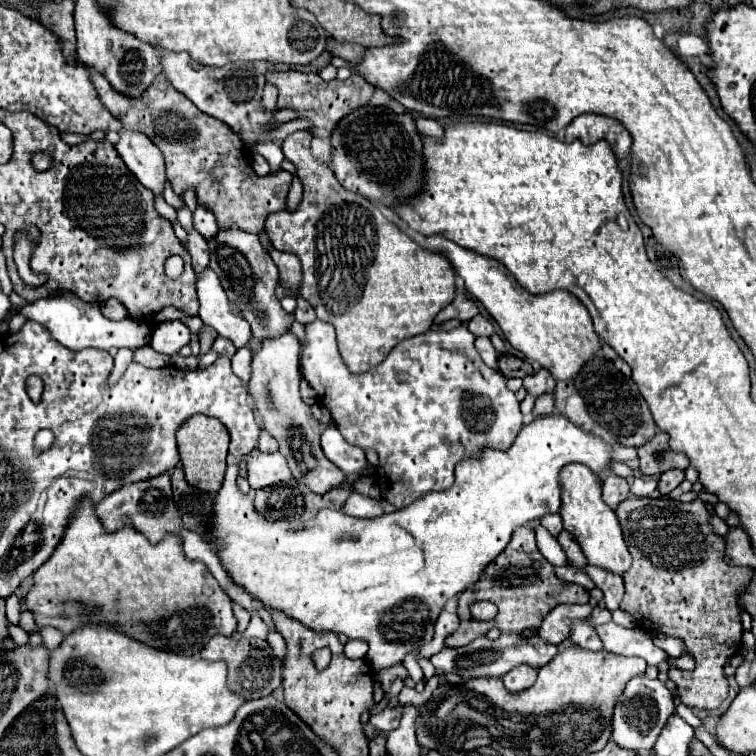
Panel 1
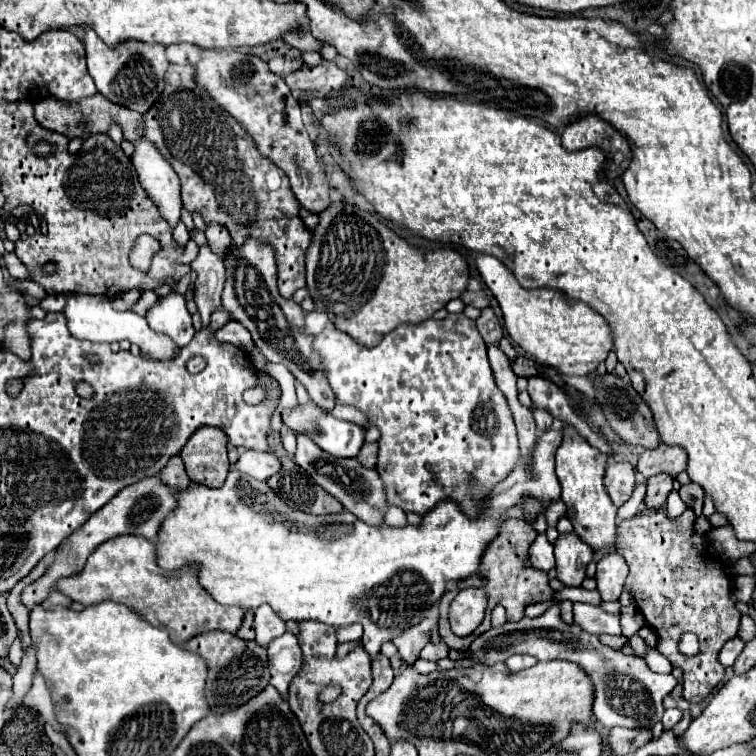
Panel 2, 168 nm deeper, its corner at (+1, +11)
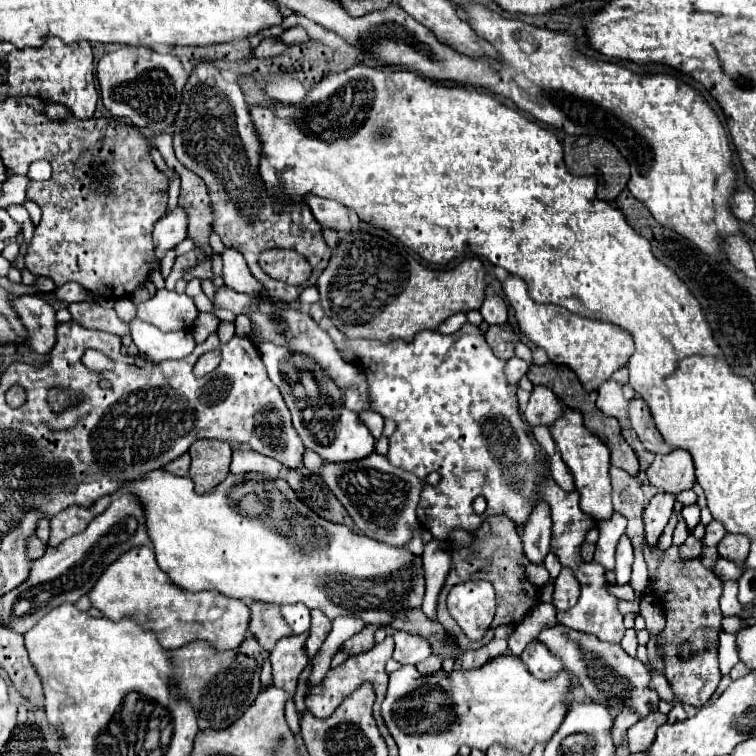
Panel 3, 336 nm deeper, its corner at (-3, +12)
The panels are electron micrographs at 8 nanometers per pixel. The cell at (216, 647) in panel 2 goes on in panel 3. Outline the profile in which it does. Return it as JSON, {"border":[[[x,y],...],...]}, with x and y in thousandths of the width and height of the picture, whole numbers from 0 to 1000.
{"border":[[[251,849],[241,857],[225,860],[222,868],[230,881],[235,921],[251,926],[267,968],[307,960],[344,918],[344,881],[315,860],[286,862],[270,849]]]}

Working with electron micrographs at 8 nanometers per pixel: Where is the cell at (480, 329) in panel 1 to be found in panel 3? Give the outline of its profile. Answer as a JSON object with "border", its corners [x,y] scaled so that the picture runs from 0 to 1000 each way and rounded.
{"border":[[[648,431],[643,439],[643,452],[651,460],[651,466],[664,474],[664,476],[675,476],[680,471],[680,460],[683,460],[683,439],[677,434],[667,431]]]}

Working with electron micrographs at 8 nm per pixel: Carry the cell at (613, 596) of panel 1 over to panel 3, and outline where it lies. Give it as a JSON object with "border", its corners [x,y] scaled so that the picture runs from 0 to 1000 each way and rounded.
{"border":[[[823,709],[815,722],[815,772],[831,772],[836,757],[836,720],[831,709]]]}

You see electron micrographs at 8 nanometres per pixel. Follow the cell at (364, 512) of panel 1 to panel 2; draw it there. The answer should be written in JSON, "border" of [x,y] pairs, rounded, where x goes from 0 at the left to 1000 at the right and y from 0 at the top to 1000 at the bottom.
{"border":[[[513,668],[511,679],[508,679],[508,692],[519,694],[519,697],[532,697],[532,694],[537,694],[537,681],[534,681],[534,676],[529,671]]]}

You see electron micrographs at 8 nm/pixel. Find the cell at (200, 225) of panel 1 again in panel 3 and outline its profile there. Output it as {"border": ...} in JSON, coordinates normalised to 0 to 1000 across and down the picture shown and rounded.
{"border":[[[299,328],[294,336],[294,347],[296,347],[296,360],[294,360],[296,376],[302,376],[302,381],[328,392],[344,392],[344,386],[349,386],[347,376],[331,362],[317,333]]]}

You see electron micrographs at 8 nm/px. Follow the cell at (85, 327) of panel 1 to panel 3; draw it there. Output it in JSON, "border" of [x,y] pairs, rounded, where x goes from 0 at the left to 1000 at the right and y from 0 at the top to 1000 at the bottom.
{"border":[[[183,421],[172,426],[172,437],[175,437],[175,450],[183,458],[183,468],[201,479],[222,474],[243,474],[259,458],[254,439],[243,437],[214,439],[212,434],[198,431]]]}

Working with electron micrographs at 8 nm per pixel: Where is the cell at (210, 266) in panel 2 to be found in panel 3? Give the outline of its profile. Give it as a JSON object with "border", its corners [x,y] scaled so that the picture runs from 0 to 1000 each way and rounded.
{"border":[[[302,378],[288,381],[286,399],[283,399],[286,407],[299,407],[299,410],[307,410],[312,415],[323,415],[323,407],[328,407],[328,402],[333,402],[333,394],[331,392],[315,389],[315,386],[304,384]]]}

